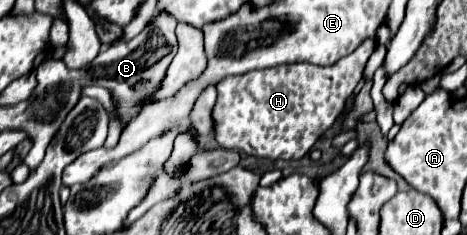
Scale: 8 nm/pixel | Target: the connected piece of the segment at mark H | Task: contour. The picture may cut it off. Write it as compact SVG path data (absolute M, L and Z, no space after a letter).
M365 38L353 54L335 62L335 66L313 66L313 64L283 64L265 70L251 70L239 76L227 76L217 84L217 102L213 106L213 136L221 148L243 150L253 158L265 160L299 160L311 146L335 124L343 112L345 100L353 94L357 82L363 78L363 68L375 50L375 38Z

